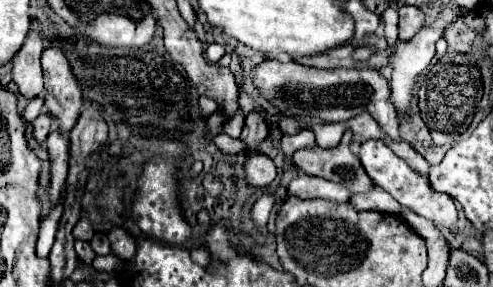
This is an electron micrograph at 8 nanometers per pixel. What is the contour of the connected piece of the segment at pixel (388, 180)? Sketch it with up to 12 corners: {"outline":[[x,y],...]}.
{"outline":[[381,139],[359,159],[375,185],[435,225],[457,225],[457,207]]}

